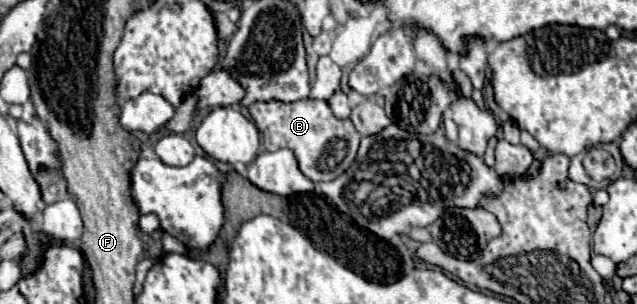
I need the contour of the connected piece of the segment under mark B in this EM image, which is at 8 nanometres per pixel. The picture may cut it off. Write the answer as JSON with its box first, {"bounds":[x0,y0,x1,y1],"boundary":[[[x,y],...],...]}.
{"bounds":[248,101,360,183],"boundary":[[[256,101],[254,105],[248,105],[248,111],[258,131],[262,133],[262,143],[266,151],[276,151],[282,147],[292,149],[300,171],[314,183],[340,177],[356,157],[360,133],[354,129],[350,119],[338,119],[326,101]]]}

